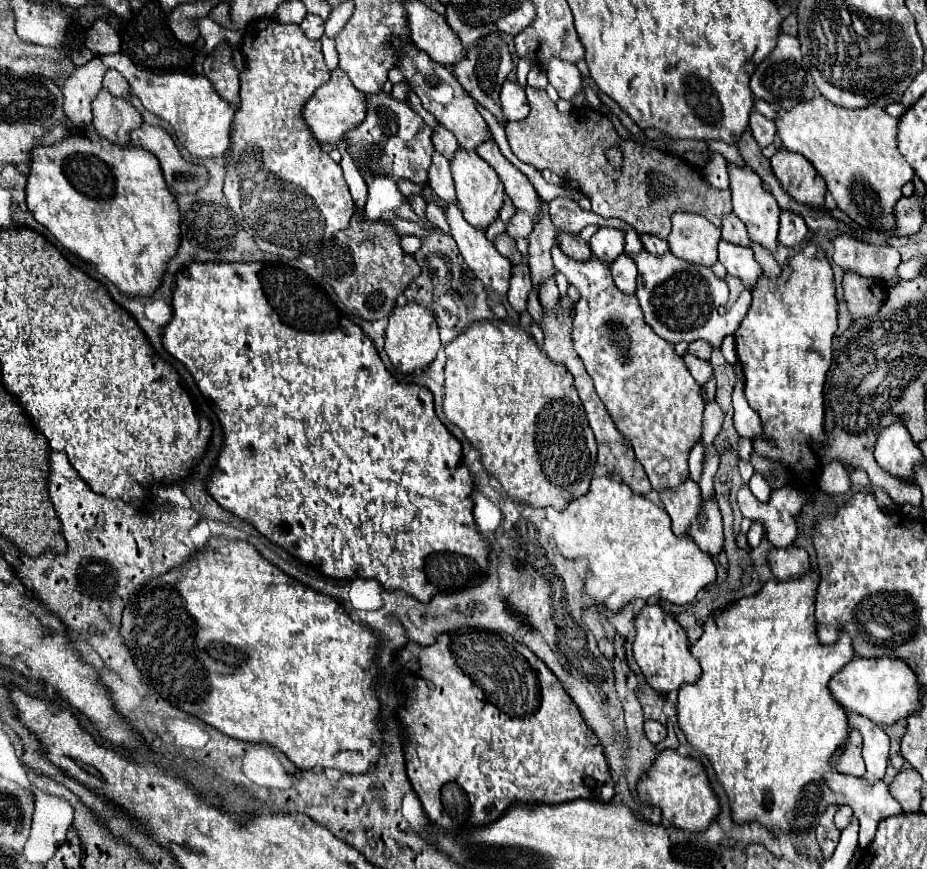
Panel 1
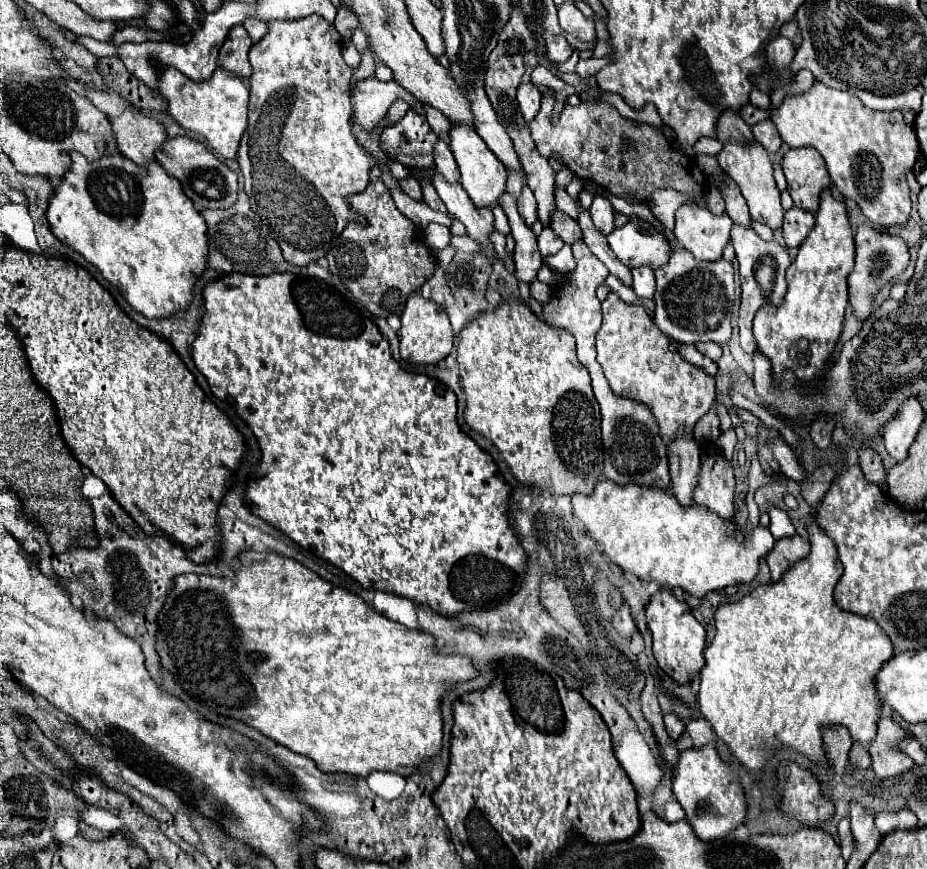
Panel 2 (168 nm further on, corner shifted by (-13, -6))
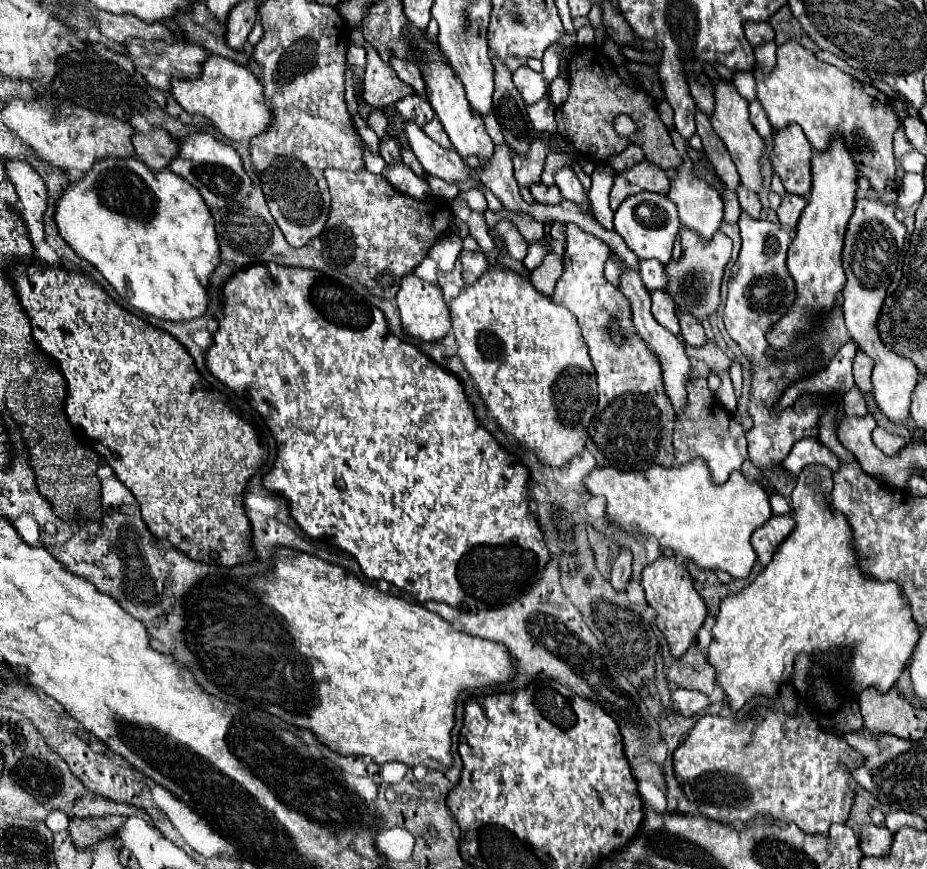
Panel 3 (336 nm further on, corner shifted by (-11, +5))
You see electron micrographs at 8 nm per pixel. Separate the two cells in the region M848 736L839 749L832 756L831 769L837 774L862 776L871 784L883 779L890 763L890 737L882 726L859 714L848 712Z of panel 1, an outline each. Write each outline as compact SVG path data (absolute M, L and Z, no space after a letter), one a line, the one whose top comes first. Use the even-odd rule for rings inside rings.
M848 712L848 731L859 731L866 764L864 779L871 784L883 779L890 763L890 737L882 726L859 714Z
M850 731L846 741L832 756L831 769L837 774L864 777L866 764L862 756L862 738L859 731Z

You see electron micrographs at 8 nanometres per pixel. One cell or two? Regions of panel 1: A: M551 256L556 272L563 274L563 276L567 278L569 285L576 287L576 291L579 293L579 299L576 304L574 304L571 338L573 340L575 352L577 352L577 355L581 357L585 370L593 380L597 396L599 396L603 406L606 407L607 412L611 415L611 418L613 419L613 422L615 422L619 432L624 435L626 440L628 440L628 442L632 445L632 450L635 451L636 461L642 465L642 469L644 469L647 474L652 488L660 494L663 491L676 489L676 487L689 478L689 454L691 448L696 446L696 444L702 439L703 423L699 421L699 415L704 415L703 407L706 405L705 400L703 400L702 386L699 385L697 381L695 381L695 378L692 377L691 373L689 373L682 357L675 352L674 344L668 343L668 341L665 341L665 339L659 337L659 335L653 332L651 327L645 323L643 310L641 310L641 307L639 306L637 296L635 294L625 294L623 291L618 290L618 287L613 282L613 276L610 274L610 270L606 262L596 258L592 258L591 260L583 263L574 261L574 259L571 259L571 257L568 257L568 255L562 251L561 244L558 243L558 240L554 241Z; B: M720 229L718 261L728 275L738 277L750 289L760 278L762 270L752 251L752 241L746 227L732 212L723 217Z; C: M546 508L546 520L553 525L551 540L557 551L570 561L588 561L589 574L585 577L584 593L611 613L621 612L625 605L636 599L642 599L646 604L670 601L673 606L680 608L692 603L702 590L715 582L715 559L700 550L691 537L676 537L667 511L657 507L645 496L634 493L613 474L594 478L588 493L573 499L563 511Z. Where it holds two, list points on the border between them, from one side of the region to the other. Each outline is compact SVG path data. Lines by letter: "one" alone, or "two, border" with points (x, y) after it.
A: one
B: two, border (721, 240), (724, 239), (732, 244), (751, 248)
C: one

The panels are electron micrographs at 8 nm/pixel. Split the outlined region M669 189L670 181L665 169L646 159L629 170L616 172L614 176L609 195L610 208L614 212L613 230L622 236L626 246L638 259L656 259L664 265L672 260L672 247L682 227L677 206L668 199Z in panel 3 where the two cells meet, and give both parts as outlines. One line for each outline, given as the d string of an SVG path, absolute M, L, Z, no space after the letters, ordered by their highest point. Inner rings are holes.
M644 159L629 170L616 172L614 185L609 195L610 208L615 212L630 195L642 191L667 195L669 189L670 181L665 174L665 169L659 168Z
M642 191L630 195L614 212L614 232L622 236L626 246L638 259L656 259L664 265L669 264L672 260L672 247L681 229L677 206L668 199L668 195Z

